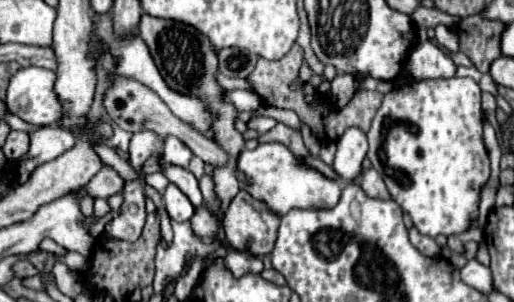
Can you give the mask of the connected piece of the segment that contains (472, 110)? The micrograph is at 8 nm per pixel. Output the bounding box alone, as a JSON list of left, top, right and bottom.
[368,78,490,238]

